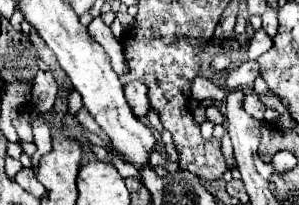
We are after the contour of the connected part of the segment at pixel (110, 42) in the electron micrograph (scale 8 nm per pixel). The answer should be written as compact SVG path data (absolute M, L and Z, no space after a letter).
M94 18L88 26L90 34L94 36L94 40L108 52L110 56L112 69L118 75L124 75L128 72L125 64L125 57L123 53L122 44L118 42L118 38L114 38L112 30L102 22L102 18Z

